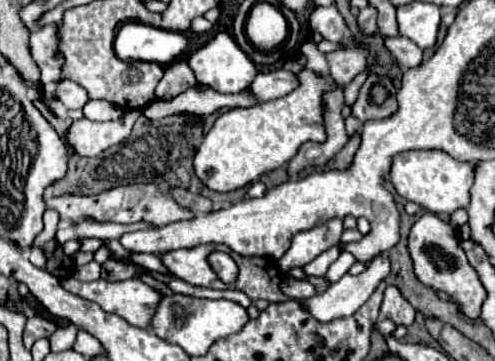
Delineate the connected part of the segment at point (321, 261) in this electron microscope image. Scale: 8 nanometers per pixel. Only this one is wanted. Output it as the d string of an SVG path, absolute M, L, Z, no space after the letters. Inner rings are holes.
M333 246L333 248L329 248L329 250L321 252L321 254L319 254L319 256L315 258L315 260L311 260L309 264L305 264L303 272L305 272L307 276L311 276L311 274L317 274L317 276L323 276L323 274L327 272L329 264L331 264L331 262L335 262L339 254L341 254L341 248L339 248L339 246Z

